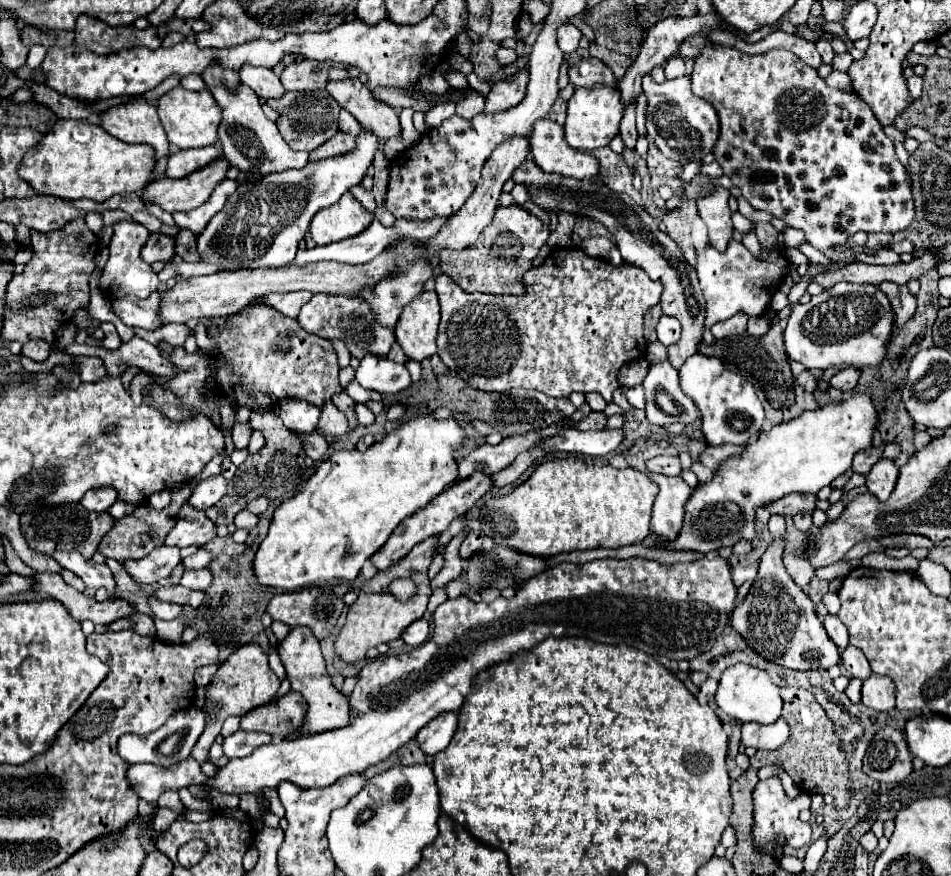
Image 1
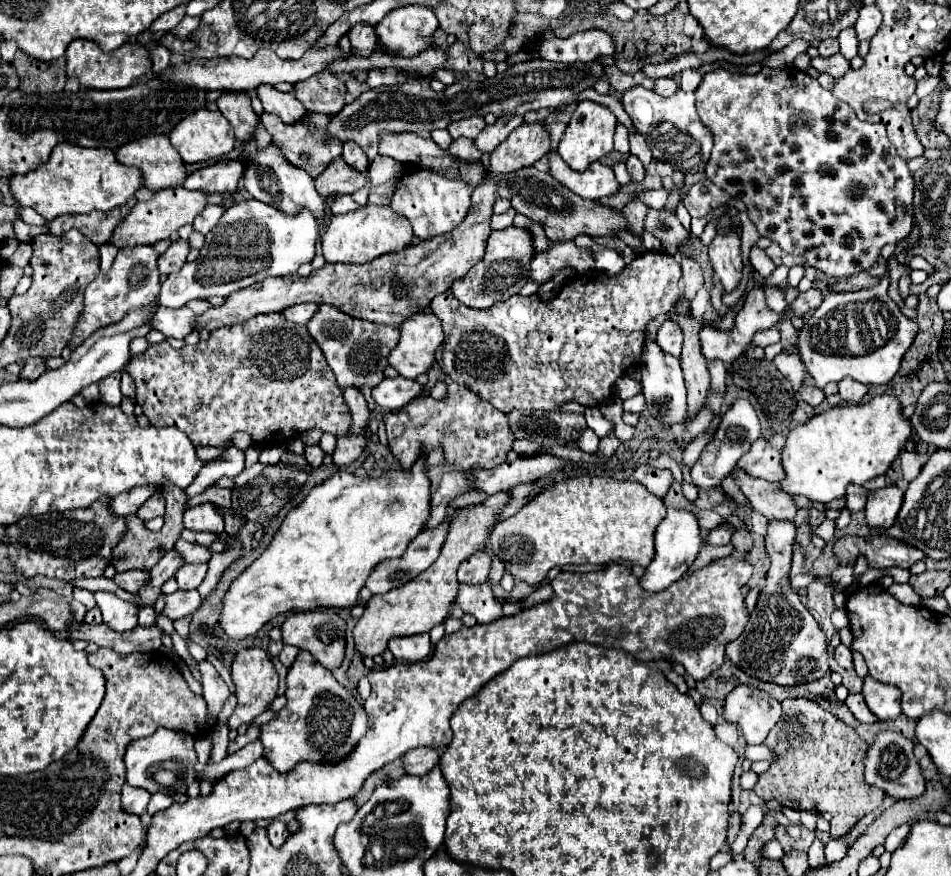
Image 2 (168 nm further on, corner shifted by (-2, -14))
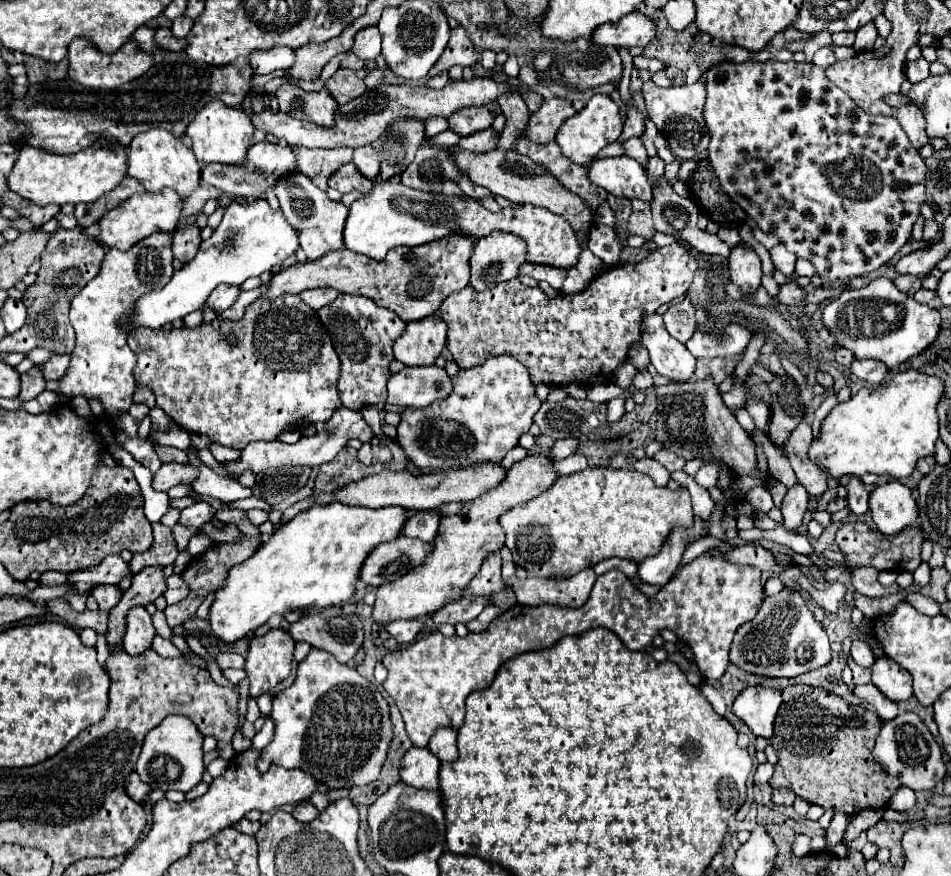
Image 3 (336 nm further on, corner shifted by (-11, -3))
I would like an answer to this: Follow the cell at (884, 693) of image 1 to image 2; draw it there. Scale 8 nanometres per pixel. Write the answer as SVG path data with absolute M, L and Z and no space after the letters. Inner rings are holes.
M870 674L864 678L862 688L864 700L868 708L880 718L880 720L894 720L900 716L900 690L890 684L876 682Z

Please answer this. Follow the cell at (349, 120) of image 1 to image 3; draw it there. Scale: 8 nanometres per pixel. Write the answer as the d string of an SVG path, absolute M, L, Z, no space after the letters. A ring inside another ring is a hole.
M371 145L355 147L353 149L353 163L369 179L377 177L377 173L379 173L379 155L377 155L377 151Z

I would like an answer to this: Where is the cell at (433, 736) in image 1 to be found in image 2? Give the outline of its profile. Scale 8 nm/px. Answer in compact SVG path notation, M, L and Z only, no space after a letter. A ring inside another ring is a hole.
M424 748L424 750L412 750L408 754L404 754L404 770L406 774L416 774L416 776L422 776L426 774L432 766L438 764L440 756L436 750L432 748Z

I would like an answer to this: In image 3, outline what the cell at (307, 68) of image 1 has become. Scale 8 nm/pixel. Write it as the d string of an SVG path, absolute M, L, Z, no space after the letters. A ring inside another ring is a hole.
M339 67L335 71L335 75L331 79L327 79L323 83L325 91L329 91L329 95L333 95L333 99L343 105L349 103L351 99L355 99L357 95L361 95L365 91L365 83L355 75L355 71L351 69L343 69Z

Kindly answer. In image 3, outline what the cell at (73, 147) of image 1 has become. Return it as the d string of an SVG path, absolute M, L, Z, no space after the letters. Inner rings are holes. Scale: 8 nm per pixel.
M97 139L77 155L45 155L45 151L21 149L13 171L7 177L11 191L35 205L77 205L97 201L121 185L127 175L127 151L115 139Z

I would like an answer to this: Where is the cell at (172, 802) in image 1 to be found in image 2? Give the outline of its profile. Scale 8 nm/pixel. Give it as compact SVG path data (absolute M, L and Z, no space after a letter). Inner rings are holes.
M156 792L152 798L150 798L150 804L148 804L148 814L156 814L158 810L164 810L168 806L174 804L174 798L164 794L164 792Z

